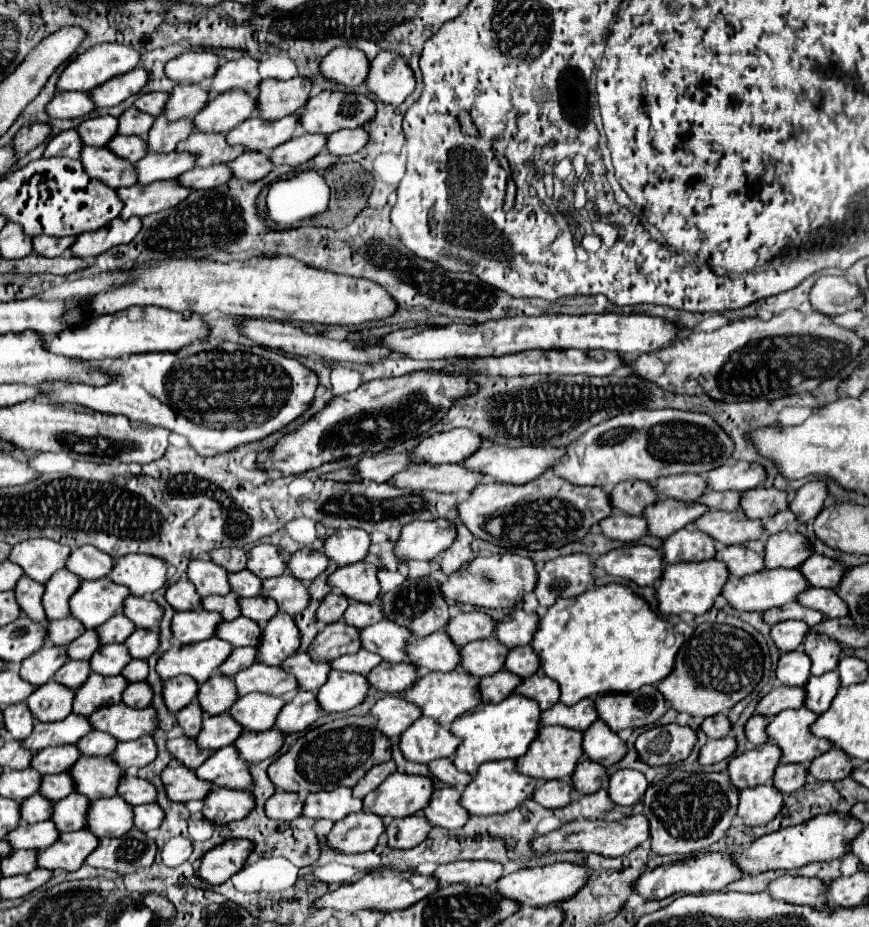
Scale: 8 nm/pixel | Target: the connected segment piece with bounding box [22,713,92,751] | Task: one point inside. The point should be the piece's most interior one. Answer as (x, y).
(74, 727)

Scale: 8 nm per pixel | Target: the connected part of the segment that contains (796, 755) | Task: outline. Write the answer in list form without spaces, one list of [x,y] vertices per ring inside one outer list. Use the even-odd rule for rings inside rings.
[[[802,707],[796,711],[782,711],[768,725],[770,739],[782,749],[782,763],[810,763],[834,745],[828,739],[812,735],[810,725],[818,713]]]

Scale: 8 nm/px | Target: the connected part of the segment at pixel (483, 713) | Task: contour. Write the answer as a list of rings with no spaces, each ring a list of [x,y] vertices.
[[[510,695],[500,703],[482,703],[474,711],[460,715],[452,723],[452,733],[462,739],[454,763],[460,771],[476,775],[478,767],[486,761],[500,761],[500,759],[518,759],[522,757],[530,743],[538,735],[540,727],[540,707],[532,699],[524,699],[524,695]]]

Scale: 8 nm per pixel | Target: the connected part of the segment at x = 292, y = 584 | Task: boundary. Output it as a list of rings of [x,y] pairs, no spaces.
[[[290,573],[272,577],[272,579],[264,579],[262,595],[274,599],[280,611],[290,613],[290,615],[304,611],[304,607],[308,607],[310,603],[310,593],[308,593],[306,583],[302,583],[300,579],[296,579]]]

